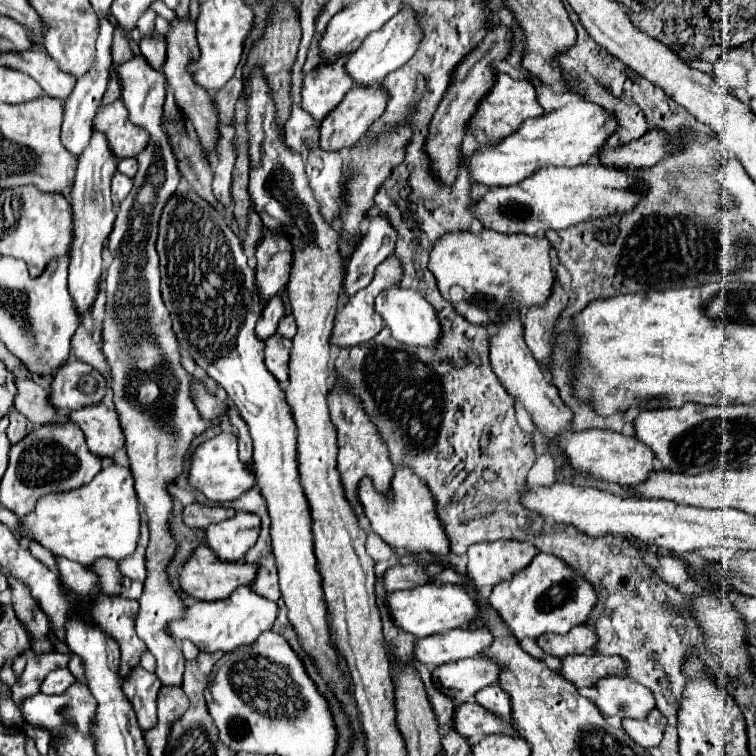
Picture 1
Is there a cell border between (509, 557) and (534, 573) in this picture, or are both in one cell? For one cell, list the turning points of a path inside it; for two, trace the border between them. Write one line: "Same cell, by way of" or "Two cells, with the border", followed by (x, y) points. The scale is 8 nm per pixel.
Two cells, with the border (488, 592), (499, 582), (510, 580), (514, 573), (520, 572), (525, 566), (528, 566), (538, 553)

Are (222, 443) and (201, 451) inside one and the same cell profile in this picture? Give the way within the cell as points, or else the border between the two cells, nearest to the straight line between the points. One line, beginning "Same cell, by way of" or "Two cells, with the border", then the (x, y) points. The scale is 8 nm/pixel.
Same cell, by way of (220, 455)

